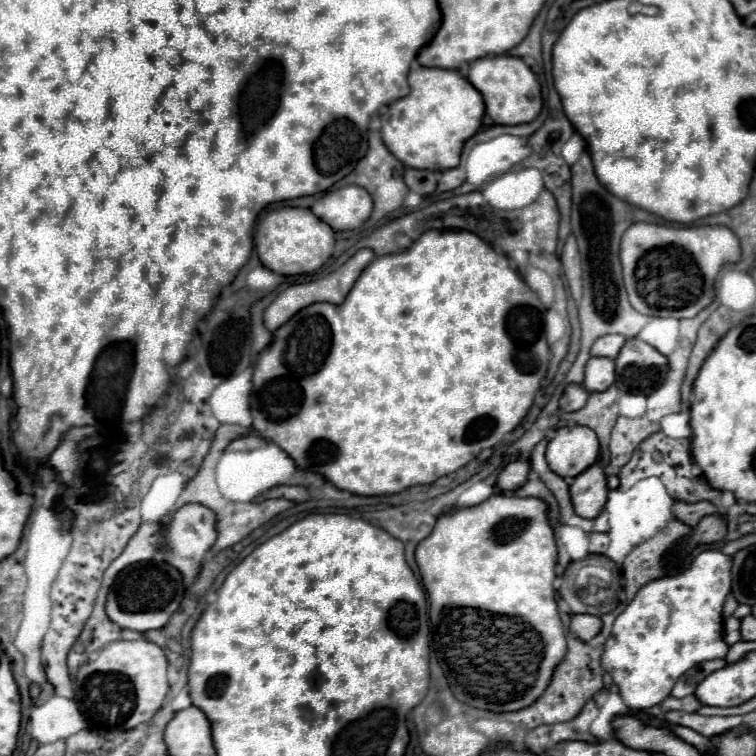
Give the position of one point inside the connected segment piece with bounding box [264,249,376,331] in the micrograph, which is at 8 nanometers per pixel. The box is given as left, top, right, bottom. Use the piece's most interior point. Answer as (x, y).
(333, 288)

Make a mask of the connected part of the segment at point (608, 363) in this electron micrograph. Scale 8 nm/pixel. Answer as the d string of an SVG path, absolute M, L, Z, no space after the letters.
M590 357L586 363L586 377L584 377L584 387L592 391L604 391L610 387L616 379L614 373L614 361L608 357Z

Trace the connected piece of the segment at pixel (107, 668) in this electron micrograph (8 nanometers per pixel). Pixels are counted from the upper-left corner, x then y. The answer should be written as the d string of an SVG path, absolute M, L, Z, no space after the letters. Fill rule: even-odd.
M114 641L106 645L94 661L84 663L76 675L76 697L80 711L92 729L104 733L112 729L132 729L148 723L168 693L168 659L164 651L148 641Z

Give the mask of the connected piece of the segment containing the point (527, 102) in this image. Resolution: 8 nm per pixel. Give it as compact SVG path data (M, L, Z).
M490 55L484 59L476 59L470 63L466 79L482 93L486 115L496 125L530 123L540 115L540 109L542 109L540 83L536 81L536 75L530 71L530 67L520 57Z

